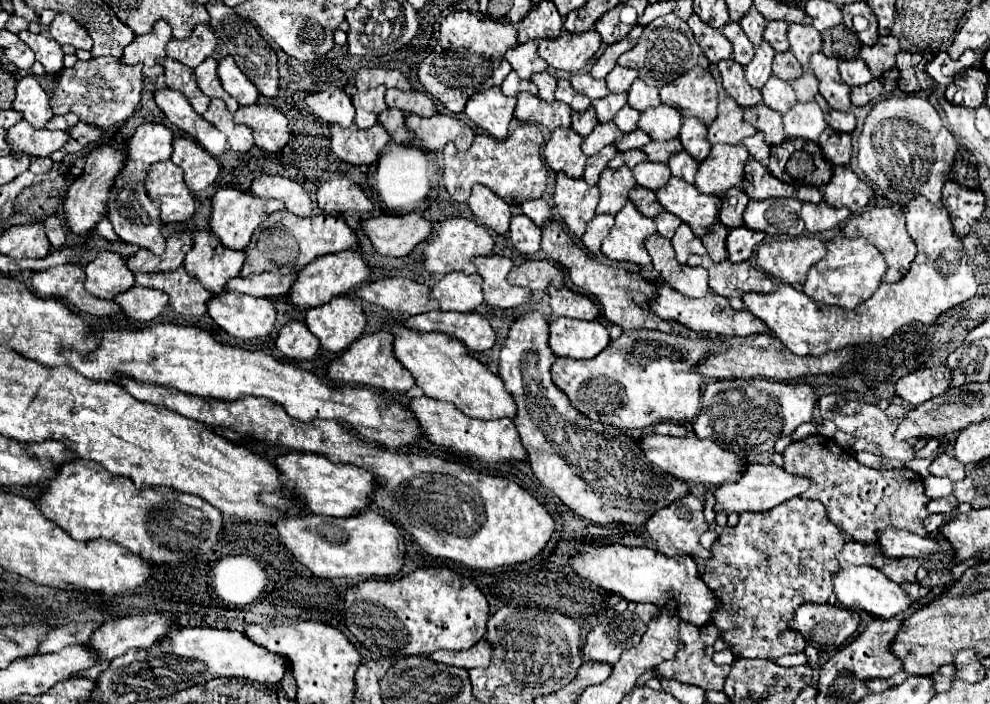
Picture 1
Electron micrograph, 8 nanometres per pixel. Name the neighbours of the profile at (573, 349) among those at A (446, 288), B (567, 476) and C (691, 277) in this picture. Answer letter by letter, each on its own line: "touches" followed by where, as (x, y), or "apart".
A: apart
B: touches (548, 340)
C: apart

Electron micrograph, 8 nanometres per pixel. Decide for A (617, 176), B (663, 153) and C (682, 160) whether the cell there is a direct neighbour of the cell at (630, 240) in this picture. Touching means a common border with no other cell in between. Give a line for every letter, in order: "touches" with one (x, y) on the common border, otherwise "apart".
A: touches (621, 208)
B: apart
C: apart

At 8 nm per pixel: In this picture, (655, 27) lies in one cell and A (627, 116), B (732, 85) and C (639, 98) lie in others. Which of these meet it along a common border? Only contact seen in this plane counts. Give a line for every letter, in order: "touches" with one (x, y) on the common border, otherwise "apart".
A: apart
B: apart
C: touches (647, 83)

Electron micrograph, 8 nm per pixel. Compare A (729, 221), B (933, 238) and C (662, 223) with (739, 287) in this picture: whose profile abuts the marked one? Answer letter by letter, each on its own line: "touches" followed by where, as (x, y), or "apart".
A: apart
B: touches (757, 293)
C: apart

